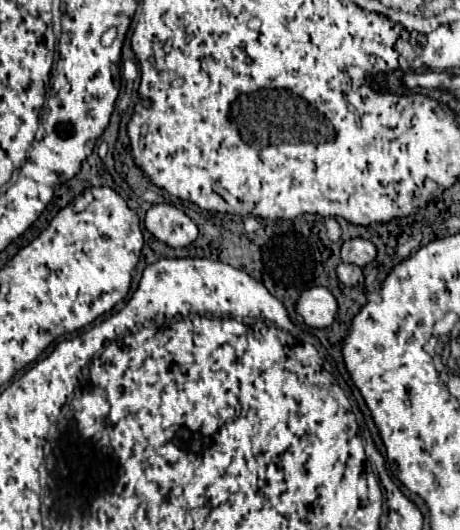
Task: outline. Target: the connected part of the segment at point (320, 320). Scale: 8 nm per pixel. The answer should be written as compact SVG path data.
M311 287L303 291L295 303L295 311L303 317L305 325L325 329L333 323L337 301L325 287Z

